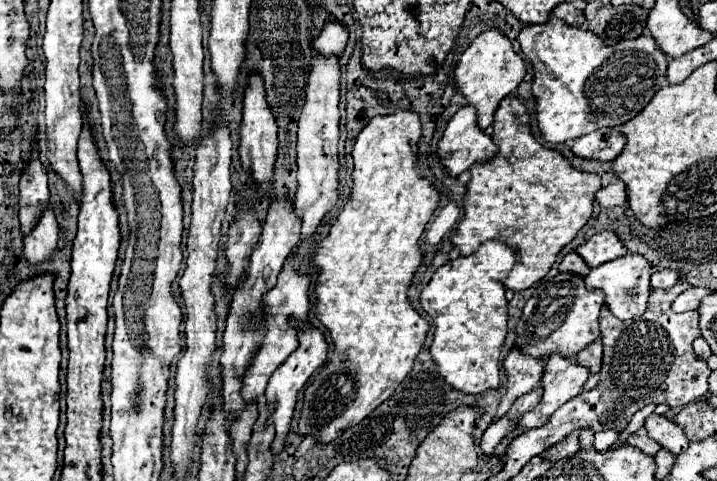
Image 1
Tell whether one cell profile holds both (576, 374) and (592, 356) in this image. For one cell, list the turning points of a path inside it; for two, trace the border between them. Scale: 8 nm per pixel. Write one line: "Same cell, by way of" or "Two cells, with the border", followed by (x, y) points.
Two cells, with the border (575, 357), (578, 364), (584, 365), (590, 370), (590, 377), (586, 380), (583, 391)

